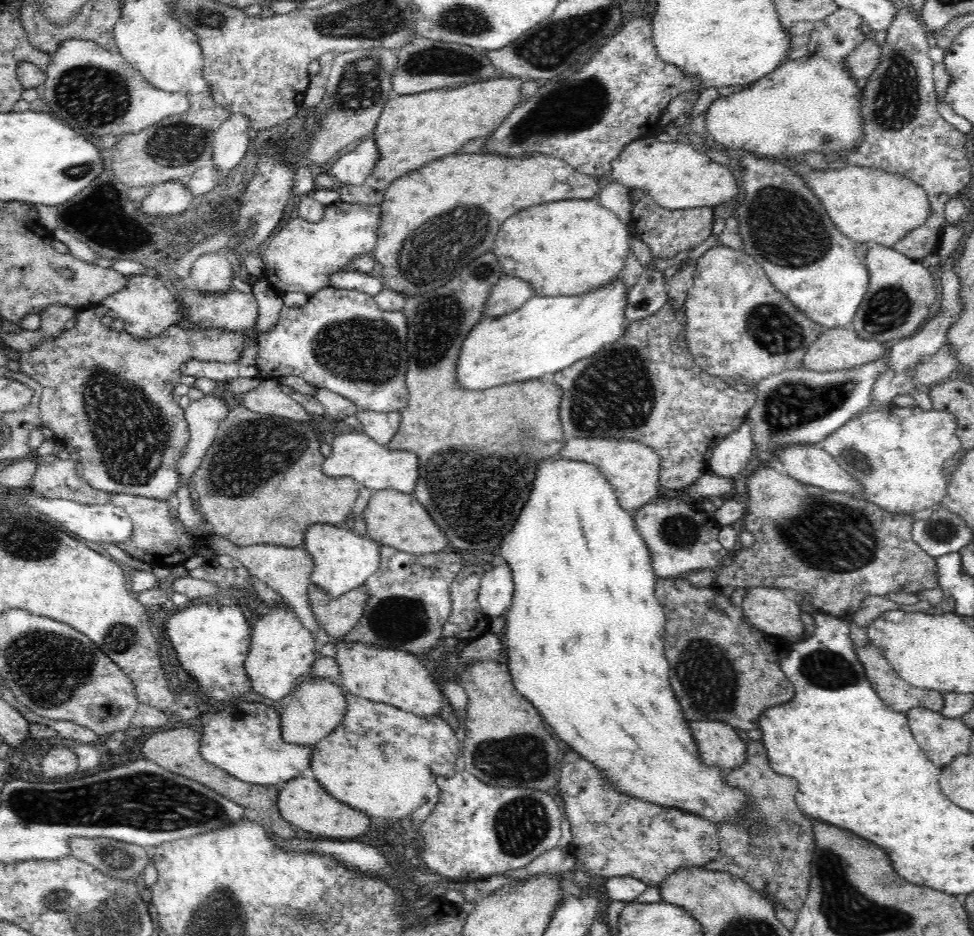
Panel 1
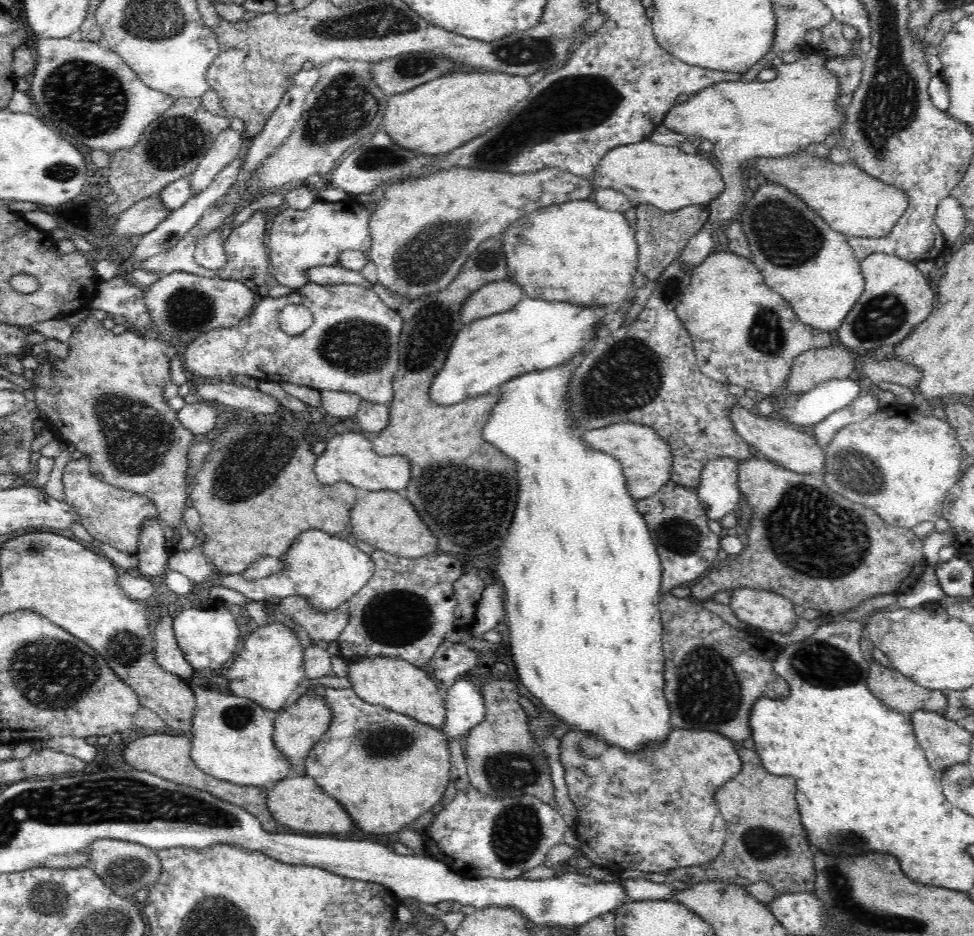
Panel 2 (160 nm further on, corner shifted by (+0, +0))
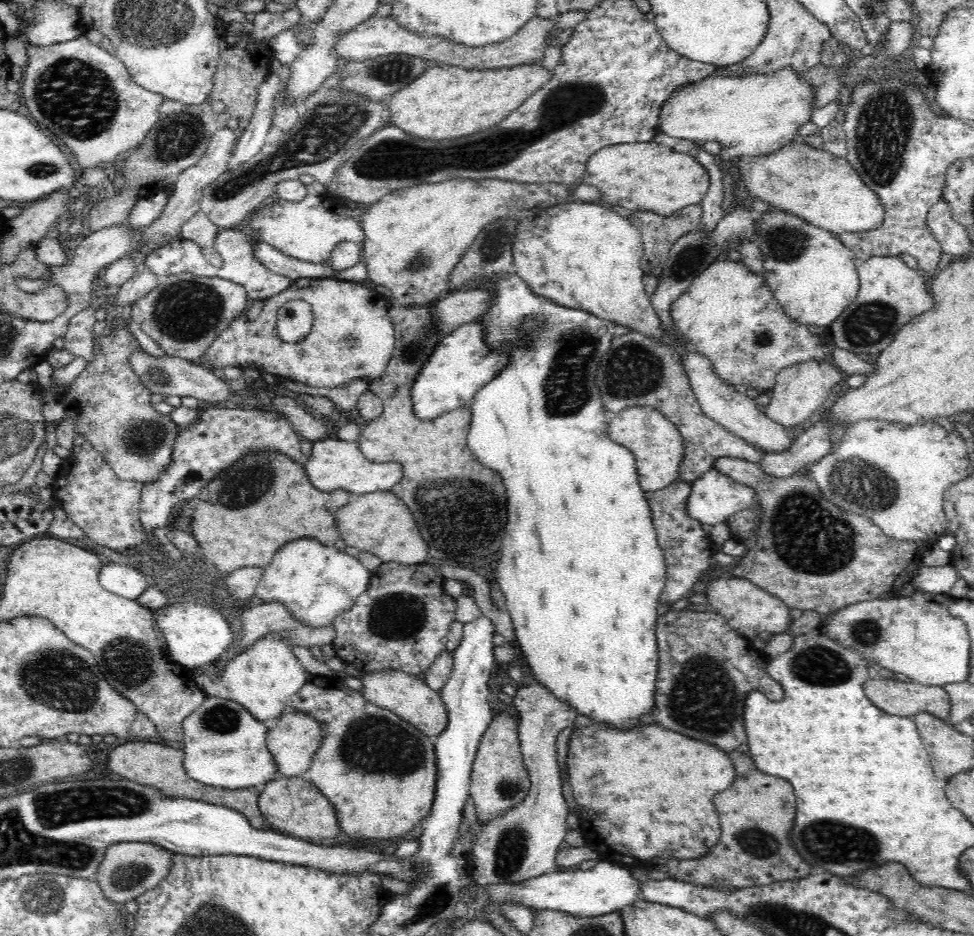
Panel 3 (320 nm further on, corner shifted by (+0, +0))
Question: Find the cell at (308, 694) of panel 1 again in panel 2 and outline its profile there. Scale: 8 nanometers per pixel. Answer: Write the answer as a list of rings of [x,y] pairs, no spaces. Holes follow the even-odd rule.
[[[302,695],[294,704],[281,708],[280,715],[273,719],[273,739],[277,749],[289,760],[290,766],[292,766],[292,772],[287,774],[287,778],[304,774],[302,768],[304,768],[306,756],[315,743],[321,740],[326,730],[330,728],[331,720],[331,708],[322,697]]]

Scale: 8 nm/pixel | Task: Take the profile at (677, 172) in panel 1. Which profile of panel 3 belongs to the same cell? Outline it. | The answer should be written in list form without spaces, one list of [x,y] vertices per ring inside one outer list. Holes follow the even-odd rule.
[[[638,142],[628,145],[606,146],[594,153],[586,163],[585,173],[579,182],[589,184],[600,191],[599,202],[603,204],[618,204],[628,210],[654,211],[655,214],[671,216],[690,204],[700,202],[708,192],[709,174],[698,164],[698,161],[688,154],[674,152],[656,142]]]

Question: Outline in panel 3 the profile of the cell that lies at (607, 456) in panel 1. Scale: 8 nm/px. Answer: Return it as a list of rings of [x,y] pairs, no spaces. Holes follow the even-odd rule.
[[[648,405],[629,406],[609,418],[606,434],[634,453],[637,478],[644,492],[652,493],[666,488],[679,479],[678,470],[684,446],[682,433],[674,423],[666,419],[660,409],[652,409]]]

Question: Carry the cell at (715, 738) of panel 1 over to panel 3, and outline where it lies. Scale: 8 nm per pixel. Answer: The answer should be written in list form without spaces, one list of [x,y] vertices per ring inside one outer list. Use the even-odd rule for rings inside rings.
[[[593,722],[590,726],[579,727],[571,734],[568,742],[567,751],[567,768],[566,772],[569,777],[569,784],[572,787],[574,800],[579,810],[580,826],[590,826],[590,832],[596,832],[596,840],[606,844],[610,848],[610,852],[614,853],[618,863],[632,866],[634,860],[650,861],[654,856],[662,856],[664,858],[678,859],[698,859],[712,850],[713,846],[717,845],[720,836],[722,836],[722,826],[719,823],[719,816],[714,804],[714,797],[723,790],[730,788],[730,785],[735,779],[735,768],[729,753],[725,750],[720,750],[717,746],[712,746],[708,742],[701,740],[692,740],[686,738],[682,734],[676,734],[672,730],[666,730],[658,724],[636,724],[636,728],[626,728],[626,730],[618,730],[614,726],[606,723]]]

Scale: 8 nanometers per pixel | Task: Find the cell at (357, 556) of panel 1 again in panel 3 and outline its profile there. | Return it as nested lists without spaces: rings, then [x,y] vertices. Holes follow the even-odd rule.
[[[298,538],[274,554],[270,566],[264,569],[255,596],[265,603],[281,602],[294,614],[294,619],[316,629],[332,625],[342,611],[358,601],[367,592],[372,575],[360,560],[344,551],[324,546],[313,538]]]

